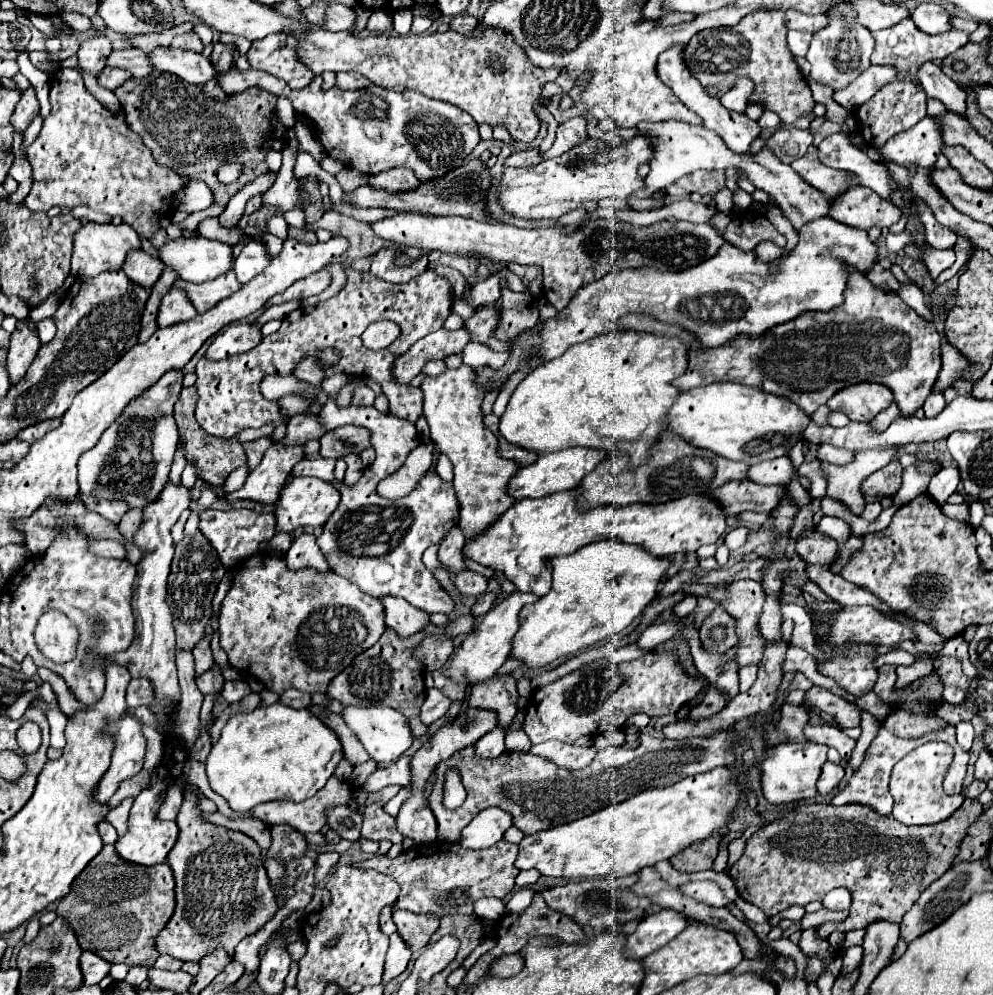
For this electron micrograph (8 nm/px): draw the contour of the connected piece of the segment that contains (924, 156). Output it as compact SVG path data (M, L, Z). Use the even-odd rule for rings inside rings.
M927 115L915 127L891 137L881 147L881 155L885 159L899 163L901 167L911 167L911 165L935 167L941 149L943 149L941 121L937 117Z

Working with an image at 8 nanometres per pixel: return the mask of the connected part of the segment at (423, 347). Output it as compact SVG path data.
M465 327L457 331L439 329L419 339L407 353L403 353L401 359L395 361L397 379L401 383L409 383L425 367L427 361L447 359L449 355L459 355L463 347L467 345L467 339L469 339L469 333Z

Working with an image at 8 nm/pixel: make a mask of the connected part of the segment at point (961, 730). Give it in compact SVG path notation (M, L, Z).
M963 721L957 725L957 743L963 751L969 751L973 745L973 725L969 721Z

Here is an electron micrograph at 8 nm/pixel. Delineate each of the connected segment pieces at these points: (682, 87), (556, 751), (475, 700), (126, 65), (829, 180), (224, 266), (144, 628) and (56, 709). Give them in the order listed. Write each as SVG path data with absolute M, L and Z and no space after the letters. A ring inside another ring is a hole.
M671 45L667 51L663 51L659 55L659 61L657 61L657 75L659 79L663 79L663 83L667 87L673 89L673 93L693 111L697 113L701 119L703 119L703 127L707 127L709 131L715 131L729 149L733 149L735 153L749 153L749 145L755 137L759 137L761 129L755 121L751 121L745 113L735 113L735 111L729 111L721 105L719 99L711 97L705 87L691 75L687 63L683 61L683 51L685 47L683 45Z
M547 741L547 743L533 745L529 749L529 753L545 757L545 759L549 759L551 763L555 763L561 769L579 771L579 769L587 767L593 761L596 749L593 746L577 747L577 745L563 745L559 741Z
M511 673L505 675L493 675L485 681L479 681L471 687L471 707L491 709L499 715L499 727L507 727L511 719L517 713L515 701L517 701L517 683Z
M131 45L125 47L125 49L119 49L119 51L113 49L107 55L105 65L129 71L133 77L143 77L143 75L149 75L153 71L151 63L147 63L147 55L141 49L131 47Z
M811 145L807 149L807 153L793 161L791 167L813 187L817 187L819 191L823 191L829 199L839 197L841 193L845 193L847 189L857 185L857 175L849 173L849 171L839 171L833 167L827 167L821 163L819 155L817 155L817 147Z
M179 237L167 243L167 247L159 249L159 257L165 265L173 267L183 281L191 283L217 279L219 275L231 271L235 261L231 245L205 237Z
M169 481L159 497L143 507L143 521L133 535L135 545L143 551L143 559L137 565L137 577L133 583L133 615L135 615L135 639L127 651L111 654L115 663L123 663L133 677L147 677L155 685L157 701L151 709L157 713L161 721L167 721L167 715L161 711L165 699L179 699L179 685L177 685L177 667L175 667L175 633L171 625L171 611L165 603L167 597L167 577L169 565L173 559L173 539L171 527L177 523L179 515L189 509L193 497L191 489L183 483Z
M47 681L39 687L39 695L41 695L43 701L45 701L47 721L49 721L49 725L51 725L51 747L55 747L55 749L63 749L66 745L64 730L67 717L61 711L59 701L57 701L57 695L55 695L55 691L51 689L51 685L49 685Z

